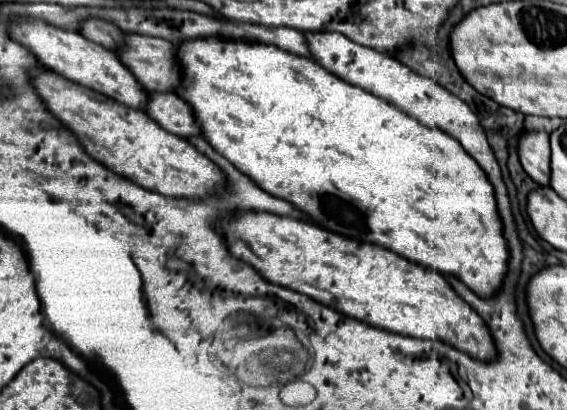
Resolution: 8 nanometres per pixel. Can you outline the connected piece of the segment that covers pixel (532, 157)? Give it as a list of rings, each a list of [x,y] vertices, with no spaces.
[[[524,131],[518,139],[518,159],[522,169],[540,185],[550,181],[550,143],[544,131]]]

